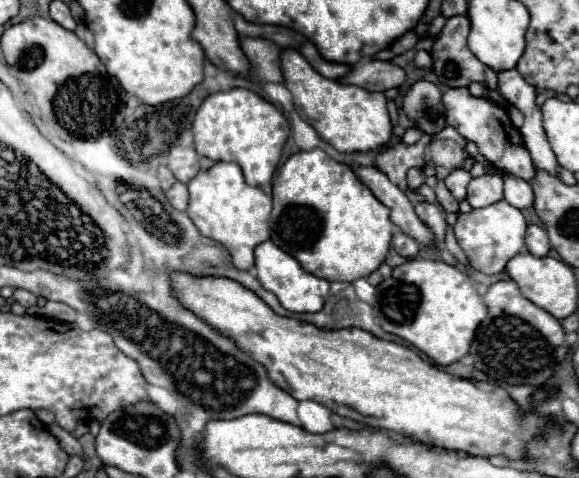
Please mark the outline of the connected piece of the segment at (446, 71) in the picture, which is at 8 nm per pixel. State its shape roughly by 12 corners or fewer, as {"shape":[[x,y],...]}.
{"shape":[[467,16],[447,20],[433,70],[447,88],[485,82],[467,46]]}

